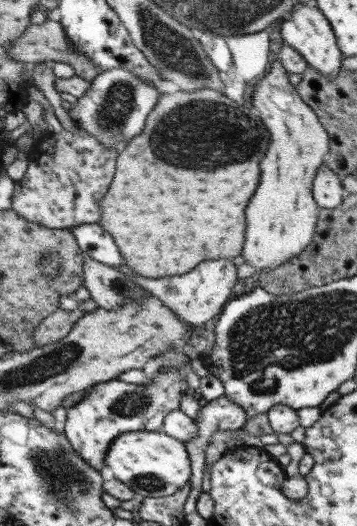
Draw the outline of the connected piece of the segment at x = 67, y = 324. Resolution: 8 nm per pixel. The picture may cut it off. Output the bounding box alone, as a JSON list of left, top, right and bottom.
[33,308,84,347]

